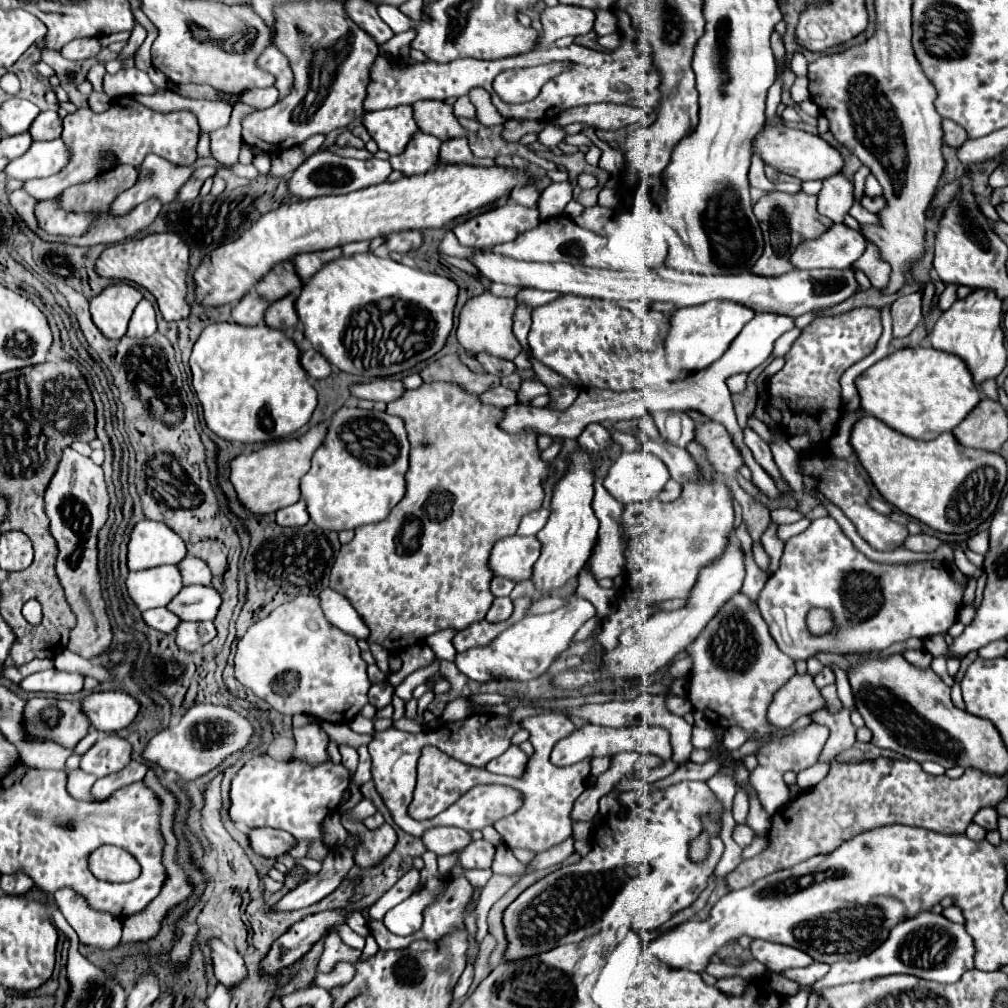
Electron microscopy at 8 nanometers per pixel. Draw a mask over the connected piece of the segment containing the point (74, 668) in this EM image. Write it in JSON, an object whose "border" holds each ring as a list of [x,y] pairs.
{"border":[[[63,649],[59,655],[55,655],[55,669],[67,671],[67,673],[81,673],[81,675],[91,675],[99,682],[110,681],[109,671],[101,667],[97,661],[87,661],[69,649]]]}

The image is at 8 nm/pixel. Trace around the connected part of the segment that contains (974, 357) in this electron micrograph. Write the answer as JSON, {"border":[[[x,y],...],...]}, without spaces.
{"border":[[[973,289],[973,293],[967,299],[955,301],[953,307],[939,317],[933,331],[929,331],[929,335],[925,337],[925,345],[961,357],[967,363],[975,385],[981,385],[987,379],[995,379],[1007,365],[1001,317],[1003,301],[989,289]]]}

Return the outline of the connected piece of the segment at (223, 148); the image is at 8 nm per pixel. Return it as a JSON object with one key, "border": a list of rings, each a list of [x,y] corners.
{"border":[[[237,105],[233,107],[233,115],[229,125],[211,131],[211,154],[217,161],[225,163],[225,165],[233,165],[237,163],[239,151],[241,151],[241,119],[245,115],[249,115],[251,111],[257,111],[255,107],[245,107],[245,109],[237,109]]]}

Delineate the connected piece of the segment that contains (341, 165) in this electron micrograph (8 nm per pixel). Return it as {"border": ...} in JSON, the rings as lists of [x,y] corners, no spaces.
{"border":[[[321,151],[321,153],[313,153],[311,157],[307,157],[293,171],[293,175],[289,177],[289,189],[293,195],[297,195],[301,199],[313,199],[313,197],[321,197],[321,195],[345,195],[345,193],[359,191],[359,189],[387,181],[391,171],[393,171],[391,163],[381,161],[377,157],[371,157],[367,161],[359,161],[359,159],[341,157],[331,151]]]}

